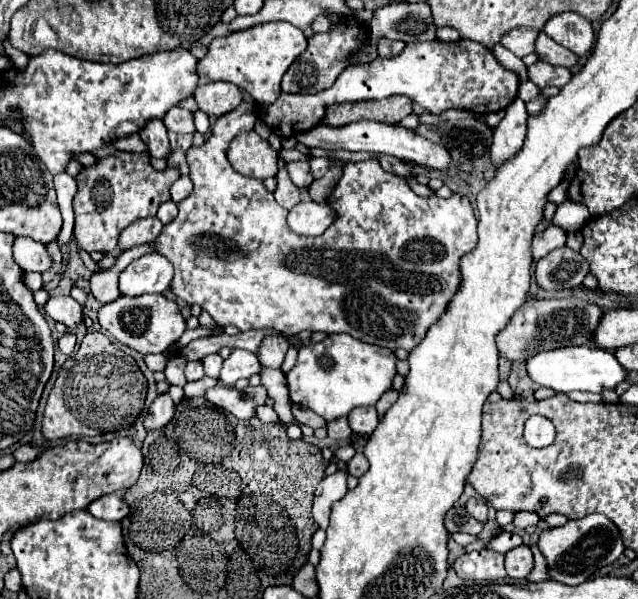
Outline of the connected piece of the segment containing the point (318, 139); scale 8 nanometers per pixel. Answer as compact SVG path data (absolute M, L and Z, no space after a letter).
M361 121L361 123L349 123L345 127L327 127L327 125L317 125L311 131L303 131L299 135L295 135L299 143L307 145L307 147L319 147L319 149L327 149L327 151L335 151L335 149L347 149L347 151L373 151L373 153L385 153L385 155L393 155L401 161L413 161L419 163L423 167L435 169L435 171L445 171L451 163L451 155L443 145L431 143L427 139L423 139L421 135L417 135L411 129L399 127L399 125L385 125L385 123L369 123L369 121Z

